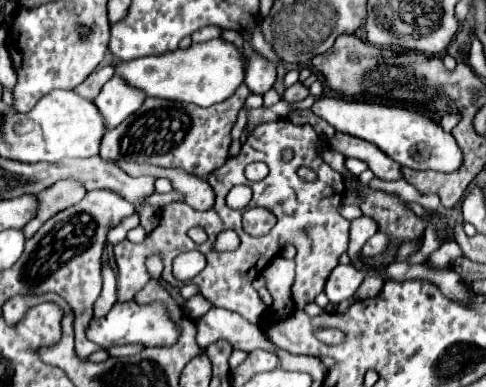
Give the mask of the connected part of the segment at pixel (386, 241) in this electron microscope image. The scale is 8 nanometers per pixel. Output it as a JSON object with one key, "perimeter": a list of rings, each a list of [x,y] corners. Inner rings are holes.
{"perimeter":[[[376,232],[376,234],[364,244],[362,254],[368,256],[368,258],[374,258],[376,254],[378,254],[378,256],[386,254],[388,248],[390,248],[390,238],[388,238],[384,232]]]}

